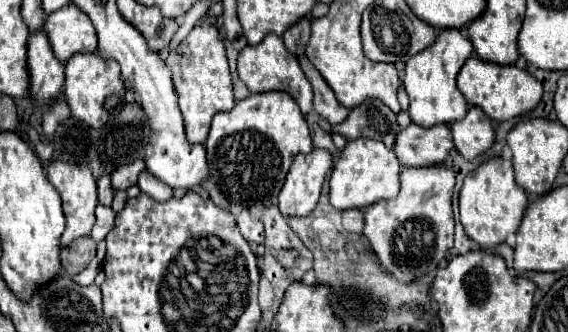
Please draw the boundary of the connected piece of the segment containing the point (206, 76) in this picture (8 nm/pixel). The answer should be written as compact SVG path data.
M201 20L195 24L195 28L189 32L189 36L169 52L167 66L171 66L173 72L173 86L177 92L177 102L185 118L185 130L189 142L203 144L211 118L221 110L231 110L235 106L233 100L233 84L231 84L231 72L229 62L225 56L225 44L219 38L219 30L213 22Z

